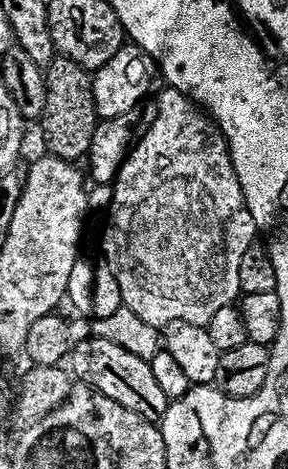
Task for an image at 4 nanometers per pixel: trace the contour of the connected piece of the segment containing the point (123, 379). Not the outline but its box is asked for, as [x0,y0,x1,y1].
[72,338,170,422]

